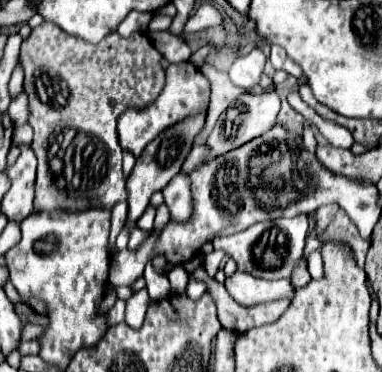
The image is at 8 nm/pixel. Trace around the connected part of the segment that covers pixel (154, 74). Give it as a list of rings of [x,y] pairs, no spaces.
[[[45,21],[31,31],[29,39],[21,45],[21,67],[25,73],[23,89],[29,99],[29,119],[33,127],[31,149],[37,155],[37,193],[35,205],[41,211],[83,211],[89,205],[111,209],[117,201],[127,197],[125,177],[121,171],[123,151],[117,141],[117,119],[127,107],[143,109],[151,105],[163,85],[165,71],[161,67],[163,55],[155,49],[147,33],[133,33],[131,37],[121,37],[117,31],[109,33],[101,43],[91,45],[79,37],[73,37]]]

